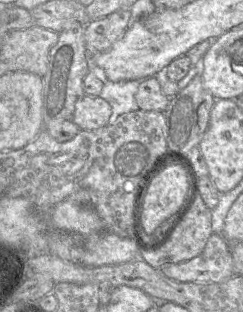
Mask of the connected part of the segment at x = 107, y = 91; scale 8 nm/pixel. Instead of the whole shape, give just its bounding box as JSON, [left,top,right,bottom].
[99,80,139,117]

